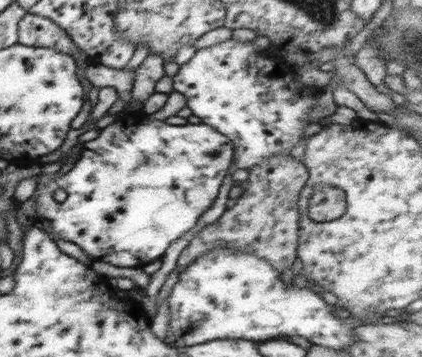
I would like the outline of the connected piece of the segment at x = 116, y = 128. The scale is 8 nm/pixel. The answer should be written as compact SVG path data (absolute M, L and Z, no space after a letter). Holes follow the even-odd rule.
M130 107L120 112L116 116L116 121L109 126L99 131L99 136L95 140L90 140L83 145L80 158L70 168L65 168L63 171L57 171L54 174L42 175L42 178L37 183L35 193L35 214L37 220L46 218L50 222L50 232L54 238L62 238L66 242L74 242L90 256L98 258L102 262L108 262L114 266L140 267L143 268L152 260L162 258L163 254L168 250L168 246L172 241L178 240L184 232L192 230L198 223L198 218L204 215L216 201L219 196L220 187L222 186L224 177L228 174L228 168L232 164L234 156L233 143L214 128L208 127L206 124L186 124L185 126L172 126L166 124L163 120L146 119L141 113L133 111ZM57 188L63 188L68 193L68 198L64 202L56 202L53 200L54 192Z

